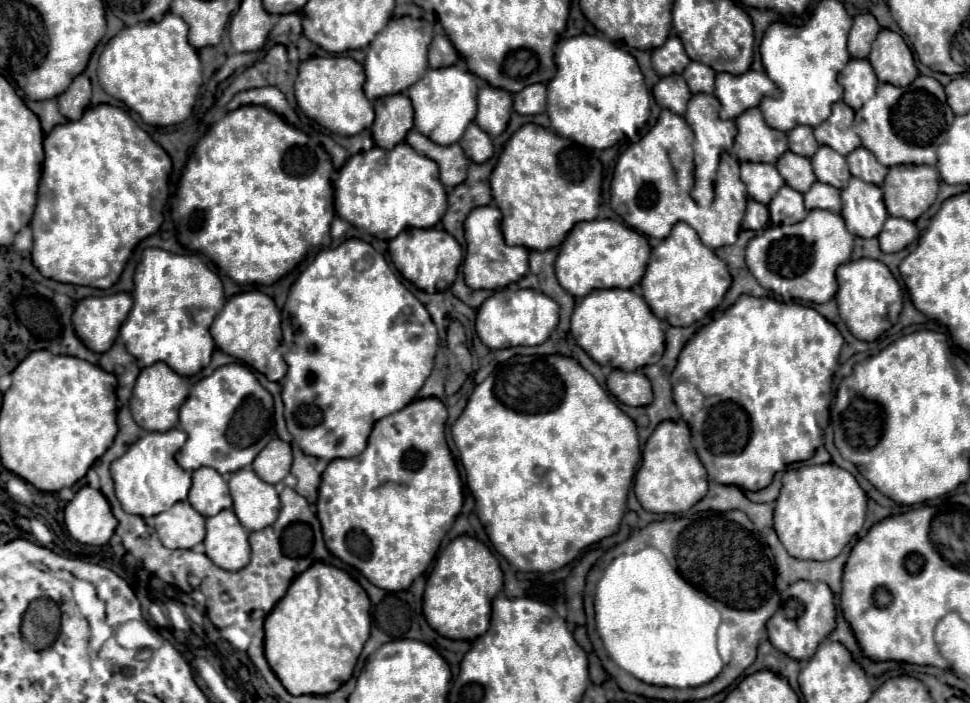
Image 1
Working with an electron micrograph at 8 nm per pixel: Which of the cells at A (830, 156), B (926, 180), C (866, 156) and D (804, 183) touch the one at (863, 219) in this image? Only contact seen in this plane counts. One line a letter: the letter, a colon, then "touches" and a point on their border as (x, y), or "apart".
A: touches (846, 183)
B: touches (884, 201)
C: touches (866, 181)
D: apart

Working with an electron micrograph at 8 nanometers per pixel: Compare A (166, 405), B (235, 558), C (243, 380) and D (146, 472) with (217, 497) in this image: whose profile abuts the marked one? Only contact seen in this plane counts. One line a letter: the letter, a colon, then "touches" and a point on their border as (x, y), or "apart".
A: apart
B: touches (216, 513)
C: touches (209, 467)
D: touches (190, 487)

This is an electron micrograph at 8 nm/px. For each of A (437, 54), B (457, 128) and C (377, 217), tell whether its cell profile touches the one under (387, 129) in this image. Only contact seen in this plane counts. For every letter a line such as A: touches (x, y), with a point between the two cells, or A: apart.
A: apart
B: touches (409, 98)
C: touches (394, 145)

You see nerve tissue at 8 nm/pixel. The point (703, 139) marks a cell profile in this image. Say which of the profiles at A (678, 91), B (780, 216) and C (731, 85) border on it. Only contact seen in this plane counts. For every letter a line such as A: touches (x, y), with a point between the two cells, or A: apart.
A: touches (687, 104)
B: apart
C: touches (720, 109)

